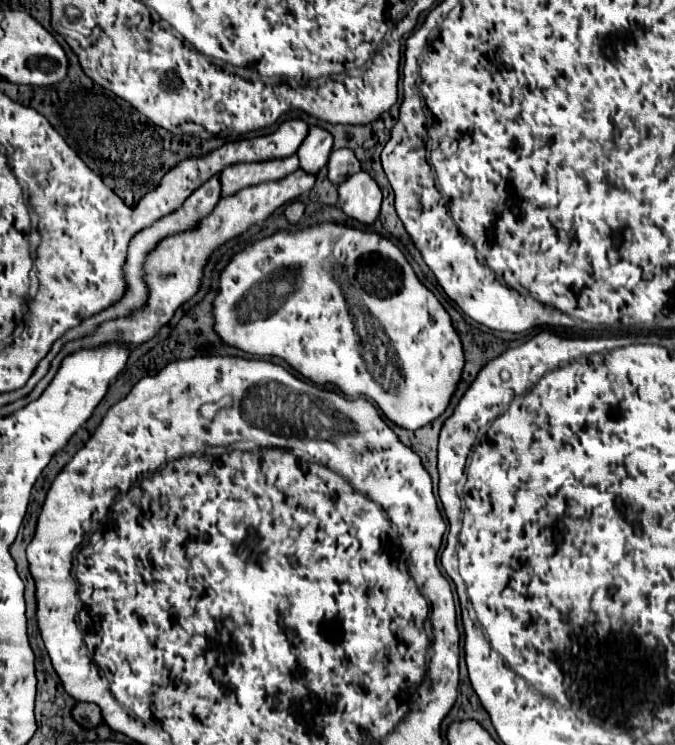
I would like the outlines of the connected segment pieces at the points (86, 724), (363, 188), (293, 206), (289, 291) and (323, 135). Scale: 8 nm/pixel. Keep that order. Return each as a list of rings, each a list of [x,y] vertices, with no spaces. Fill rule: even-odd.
[[[77,702],[75,708],[73,708],[73,718],[83,728],[95,728],[103,720],[99,706],[97,704],[91,704],[91,702]]]
[[[361,170],[339,184],[339,206],[347,216],[363,224],[373,224],[379,216],[381,188],[365,170]]]
[[[295,200],[295,202],[291,202],[287,208],[285,208],[285,216],[287,216],[287,220],[289,222],[299,222],[299,218],[303,216],[303,212],[305,212],[305,204],[301,202],[301,200]]]
[[[321,222],[313,224],[309,228],[301,230],[279,230],[267,238],[261,238],[243,250],[239,250],[229,264],[223,268],[223,274],[219,276],[219,292],[213,300],[213,330],[227,346],[235,346],[241,352],[247,352],[251,356],[277,356],[285,360],[295,372],[299,372],[305,380],[313,384],[333,384],[343,390],[347,398],[359,398],[365,396],[367,400],[375,402],[381,412],[399,428],[403,430],[419,430],[433,420],[437,420],[449,406],[451,396],[457,390],[457,384],[463,374],[465,356],[463,356],[463,344],[457,334],[457,330],[451,324],[449,314],[441,306],[441,302],[435,298],[435,294],[417,278],[411,264],[407,262],[405,254],[383,234],[359,230],[341,222]]]
[[[311,126],[307,138],[297,150],[301,168],[307,168],[307,172],[319,172],[329,162],[331,150],[333,150],[333,136],[321,126]]]

